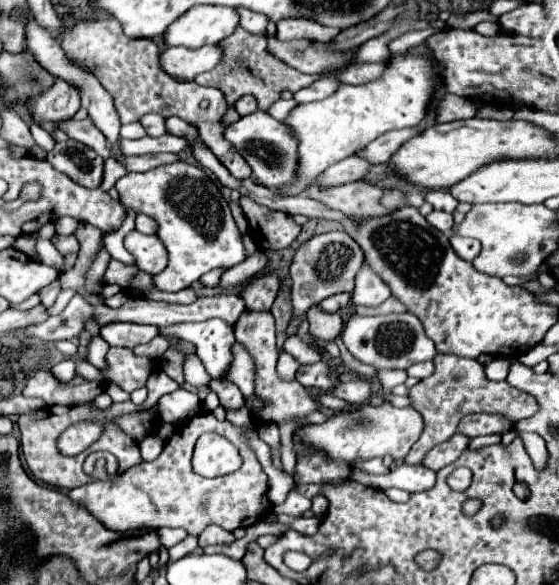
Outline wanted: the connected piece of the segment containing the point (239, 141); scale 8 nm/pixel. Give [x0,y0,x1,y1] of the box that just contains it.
[225,111,299,189]

